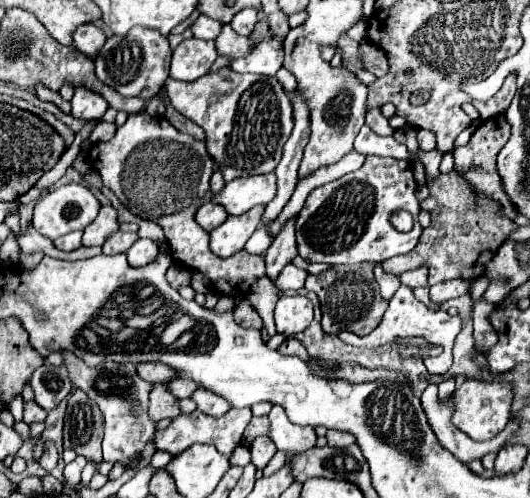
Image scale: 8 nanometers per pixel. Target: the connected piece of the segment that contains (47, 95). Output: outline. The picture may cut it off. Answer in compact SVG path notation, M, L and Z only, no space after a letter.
M37 85L35 87L35 93L37 93L37 97L39 99L43 99L43 101L53 101L55 105L59 105L59 109L63 109L65 113L69 113L71 111L71 105L69 105L69 101L65 101L61 95L59 95L59 91L51 91L49 87L45 87L45 85Z

